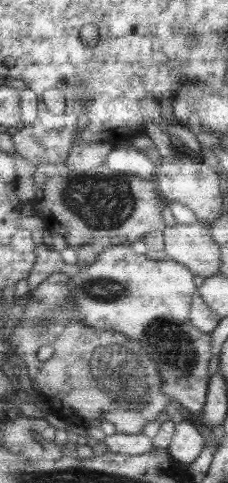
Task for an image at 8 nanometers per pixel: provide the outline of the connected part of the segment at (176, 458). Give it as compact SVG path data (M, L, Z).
M181 421L181 423L175 423L175 431L167 447L167 453L169 453L169 459L177 465L193 463L201 453L203 445L205 445L205 437L199 435L197 427Z

